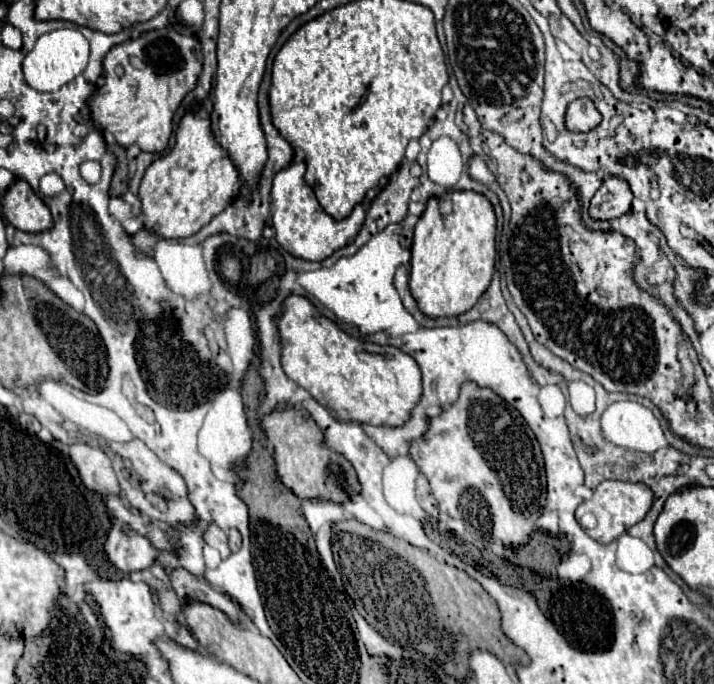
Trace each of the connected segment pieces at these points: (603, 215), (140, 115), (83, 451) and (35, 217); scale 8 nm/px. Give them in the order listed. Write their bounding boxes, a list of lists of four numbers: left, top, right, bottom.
[[589,176,633,220],[91,28,201,152],[67,442,121,494],[1,180,51,232]]

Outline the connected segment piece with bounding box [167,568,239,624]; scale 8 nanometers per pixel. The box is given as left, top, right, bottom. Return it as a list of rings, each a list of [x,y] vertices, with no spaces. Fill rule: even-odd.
[[[175,568],[169,576],[169,582],[175,590],[175,594],[179,598],[183,598],[185,602],[197,600],[197,602],[207,602],[219,610],[223,610],[233,622],[239,624],[239,612],[233,600],[229,600],[227,596],[223,596],[221,592],[217,592],[209,582],[205,582],[203,578],[191,576],[191,572],[187,572],[185,568]]]

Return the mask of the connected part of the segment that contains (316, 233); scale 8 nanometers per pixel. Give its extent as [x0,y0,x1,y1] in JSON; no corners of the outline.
[271,160,367,262]

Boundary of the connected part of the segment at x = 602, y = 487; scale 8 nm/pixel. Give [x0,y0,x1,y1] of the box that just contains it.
[575,480,653,544]

